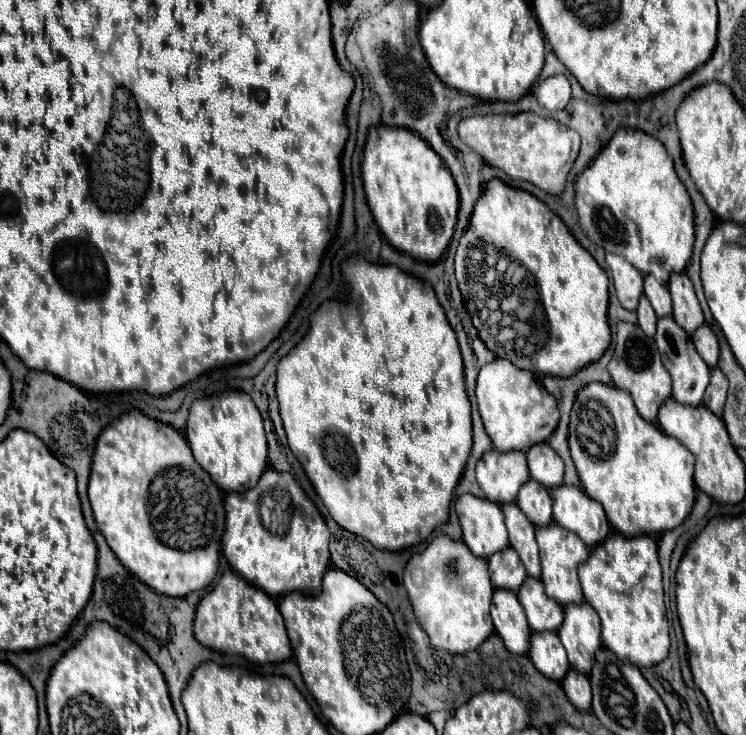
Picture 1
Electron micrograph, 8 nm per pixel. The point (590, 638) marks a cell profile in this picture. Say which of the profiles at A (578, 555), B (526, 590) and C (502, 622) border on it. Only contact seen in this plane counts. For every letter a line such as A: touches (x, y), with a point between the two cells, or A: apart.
A: touches (573, 603)
B: touches (562, 620)
C: apart

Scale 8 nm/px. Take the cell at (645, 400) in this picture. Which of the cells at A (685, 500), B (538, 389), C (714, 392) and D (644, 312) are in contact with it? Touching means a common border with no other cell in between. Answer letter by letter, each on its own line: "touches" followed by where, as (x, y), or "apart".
A: touches (634, 404)
B: apart
C: apart
D: touches (643, 331)

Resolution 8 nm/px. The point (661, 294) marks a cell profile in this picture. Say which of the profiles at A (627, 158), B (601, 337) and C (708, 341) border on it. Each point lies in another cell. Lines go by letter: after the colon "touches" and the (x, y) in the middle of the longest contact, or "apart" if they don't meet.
A: touches (655, 278)
B: apart
C: apart

